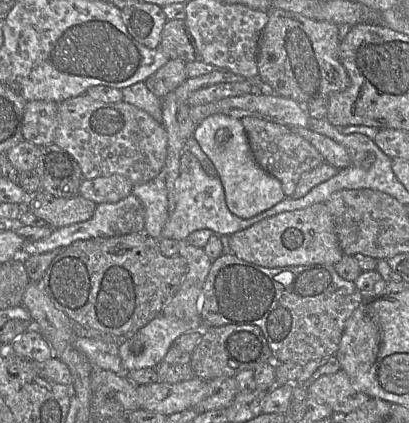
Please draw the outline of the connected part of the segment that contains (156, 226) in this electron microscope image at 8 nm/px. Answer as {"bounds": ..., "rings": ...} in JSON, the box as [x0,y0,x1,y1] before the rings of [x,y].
{"bounds":[132,166,169,239],"rings":[[[165,166],[151,181],[133,185],[132,193],[144,206],[144,232],[154,239],[163,239],[161,232],[169,217]]]}

